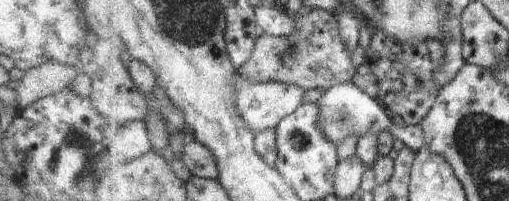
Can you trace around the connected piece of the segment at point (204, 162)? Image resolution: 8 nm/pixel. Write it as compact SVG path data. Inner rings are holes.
M194 141L184 147L182 161L186 163L192 175L214 180L221 179L221 169L216 154L203 142Z

